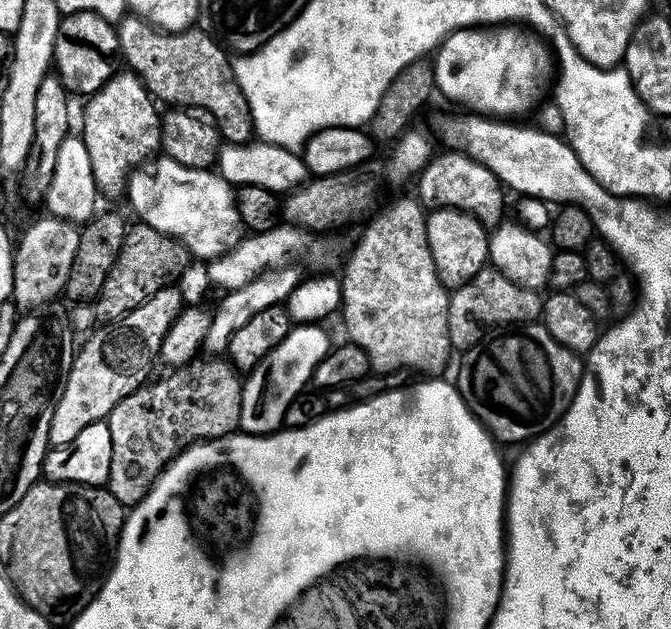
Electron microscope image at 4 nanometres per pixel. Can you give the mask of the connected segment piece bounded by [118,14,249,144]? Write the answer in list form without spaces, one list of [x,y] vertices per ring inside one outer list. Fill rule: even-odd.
[[[130,14],[118,26],[121,55],[157,101],[165,100],[168,106],[187,106],[207,114],[218,125],[225,141],[242,144],[242,122],[238,108],[248,105],[248,99],[242,98],[242,95],[230,96],[228,86],[224,84],[224,74],[214,70],[234,69],[233,57],[221,41],[219,43],[210,33],[200,29],[167,32],[138,14]]]

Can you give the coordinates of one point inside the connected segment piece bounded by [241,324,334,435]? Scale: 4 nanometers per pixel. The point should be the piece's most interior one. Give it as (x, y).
(284, 376)

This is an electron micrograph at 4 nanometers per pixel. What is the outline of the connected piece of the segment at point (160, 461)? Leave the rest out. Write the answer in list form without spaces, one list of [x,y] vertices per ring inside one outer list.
[[[124,400],[106,421],[114,438],[114,462],[106,487],[128,510],[147,498],[161,474],[182,451],[181,444],[172,440],[172,427],[176,424],[176,416],[160,414],[156,412],[156,408],[154,412],[148,412],[148,406],[140,406],[142,408],[138,408],[138,404],[130,408],[128,401]]]

